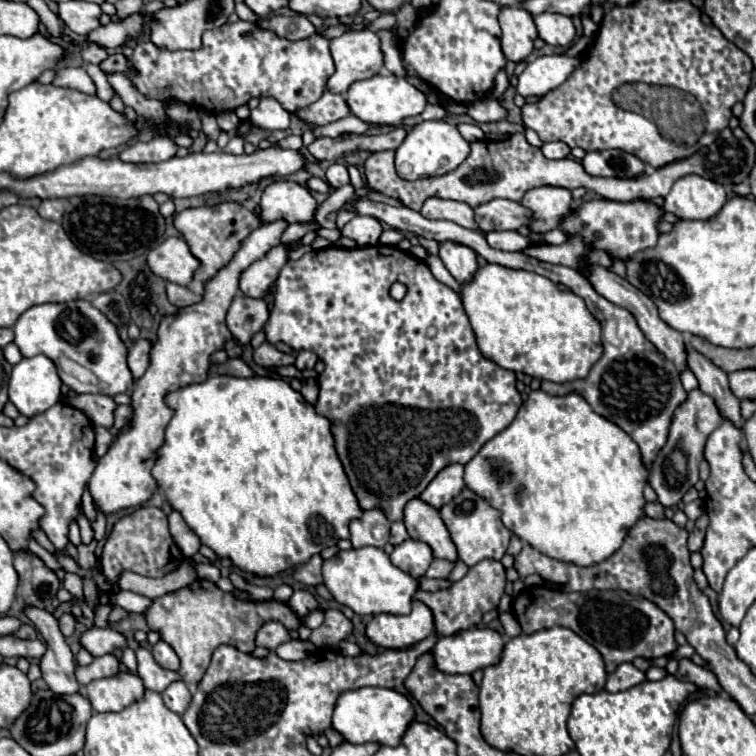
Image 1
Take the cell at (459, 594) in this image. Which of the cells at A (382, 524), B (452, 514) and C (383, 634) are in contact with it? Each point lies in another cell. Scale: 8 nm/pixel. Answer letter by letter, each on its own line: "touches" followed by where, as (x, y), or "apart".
A: apart
B: touches (484, 559)
C: touches (431, 613)

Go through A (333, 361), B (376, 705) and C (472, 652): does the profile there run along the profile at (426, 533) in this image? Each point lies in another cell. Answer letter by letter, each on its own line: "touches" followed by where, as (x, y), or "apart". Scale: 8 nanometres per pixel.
A: touches (405, 506)
B: apart
C: apart

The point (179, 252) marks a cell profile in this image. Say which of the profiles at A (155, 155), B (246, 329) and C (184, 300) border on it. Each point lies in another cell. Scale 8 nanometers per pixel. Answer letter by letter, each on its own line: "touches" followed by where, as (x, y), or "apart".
A: apart
B: apart
C: touches (179, 283)

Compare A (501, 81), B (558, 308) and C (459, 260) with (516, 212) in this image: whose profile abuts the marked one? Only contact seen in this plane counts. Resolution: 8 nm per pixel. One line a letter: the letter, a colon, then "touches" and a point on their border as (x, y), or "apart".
A: apart
B: apart
C: apart

